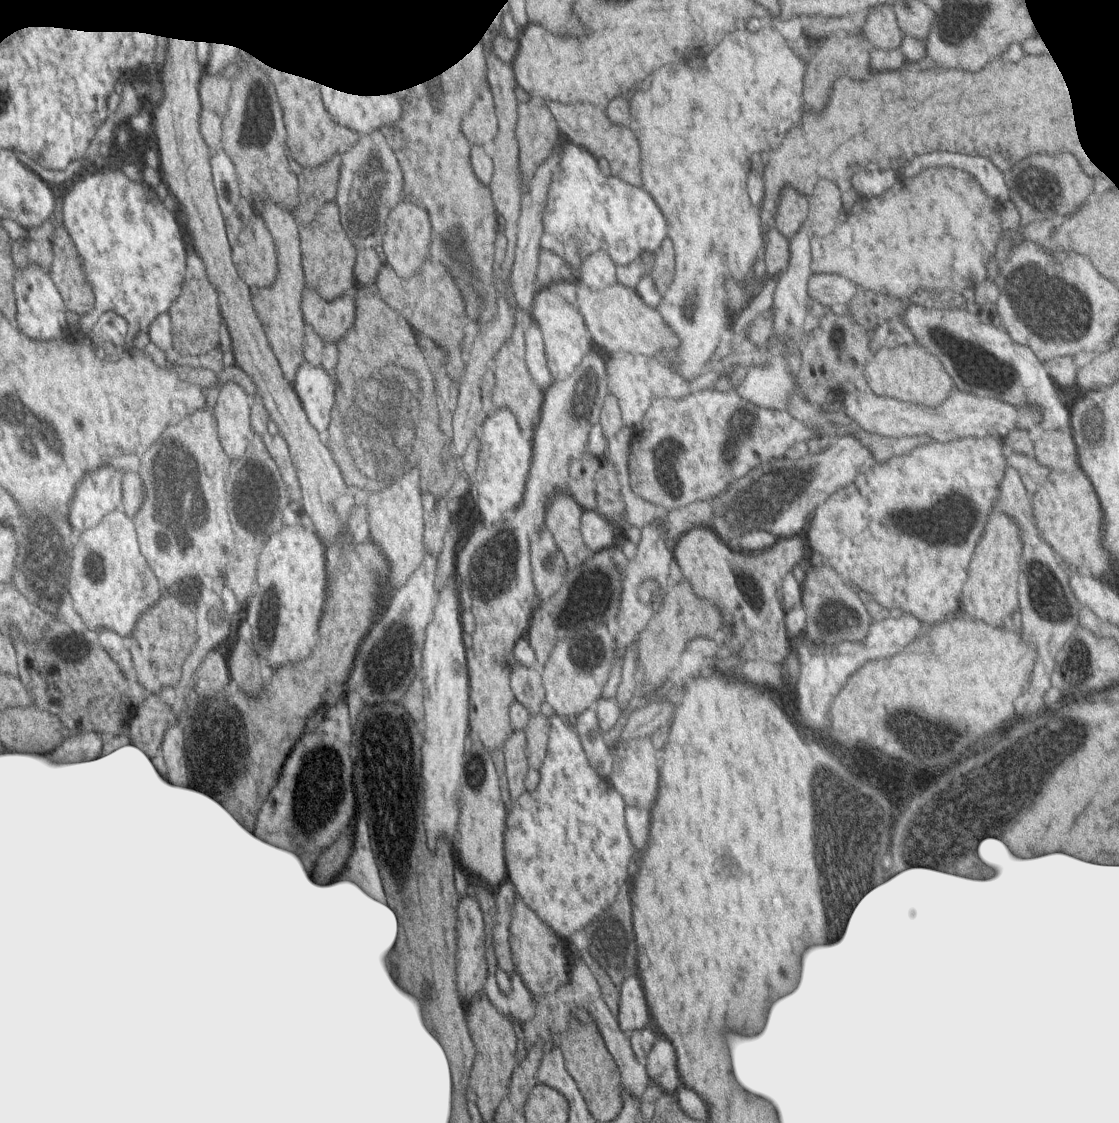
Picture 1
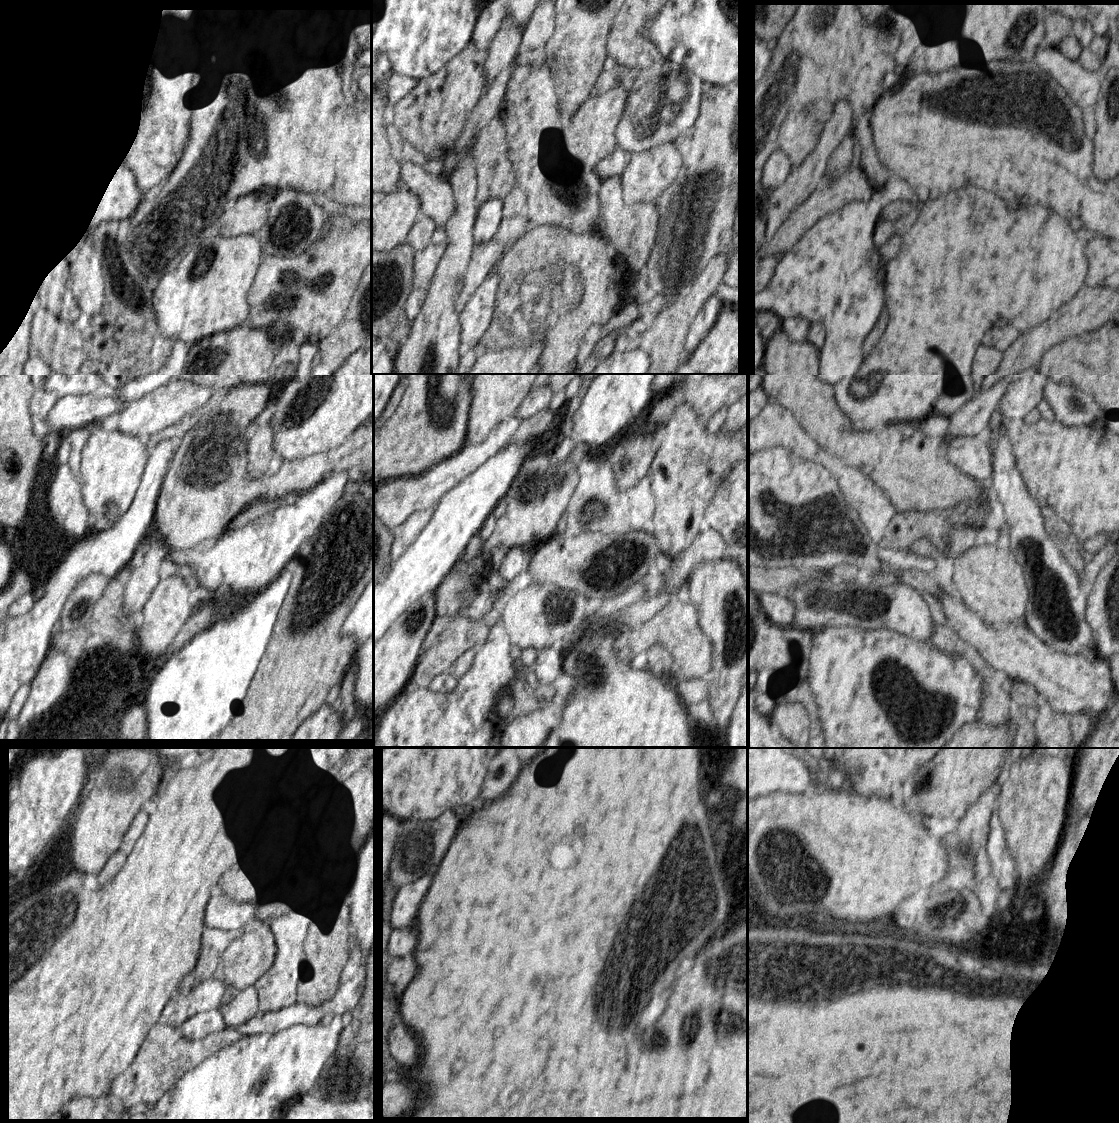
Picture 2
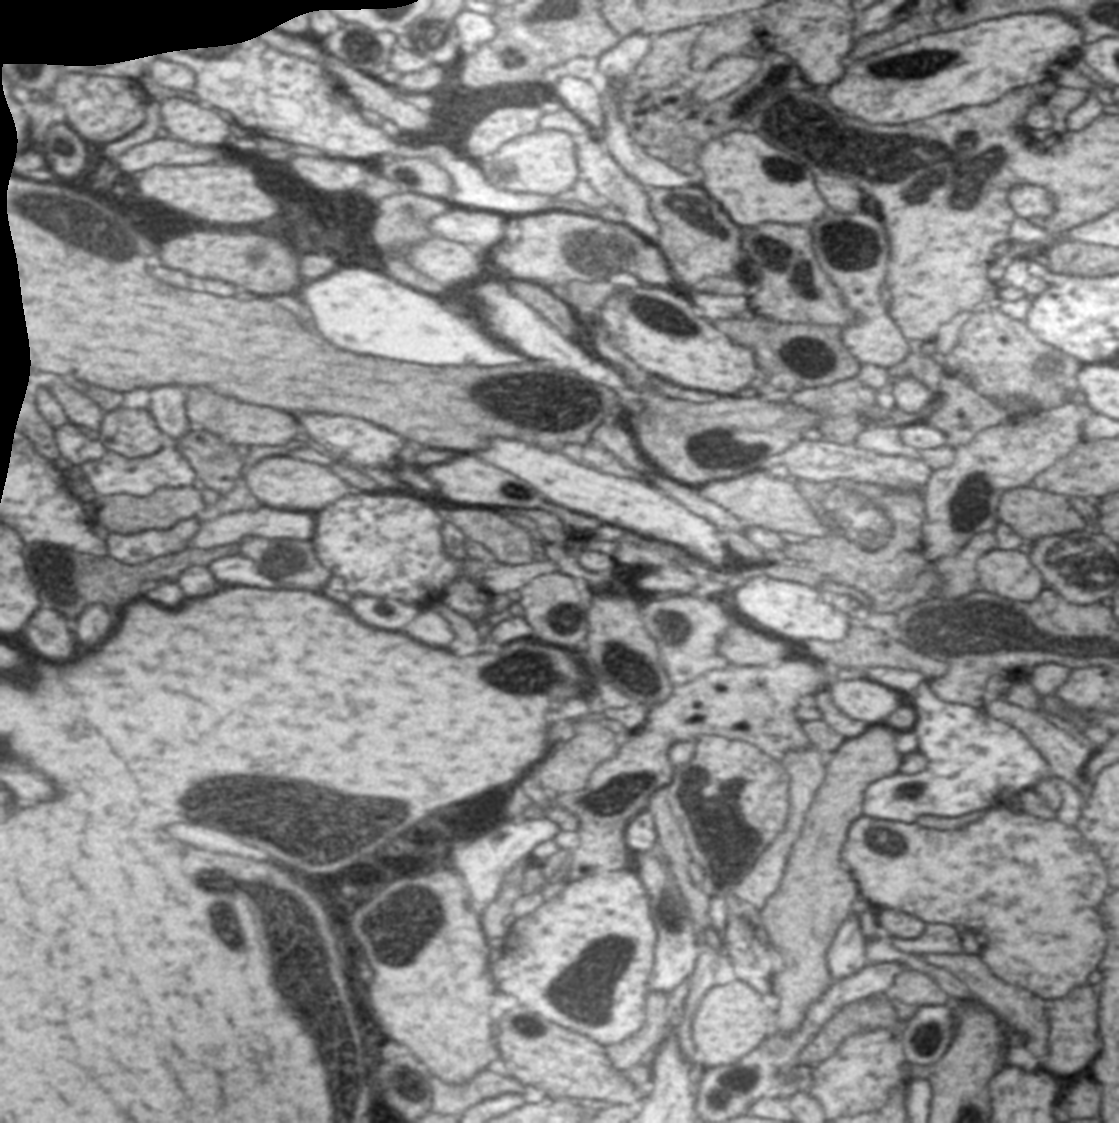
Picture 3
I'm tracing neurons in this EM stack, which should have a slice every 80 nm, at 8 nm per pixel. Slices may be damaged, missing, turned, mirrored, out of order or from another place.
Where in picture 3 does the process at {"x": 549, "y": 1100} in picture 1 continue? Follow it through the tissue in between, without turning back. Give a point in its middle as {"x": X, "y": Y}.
{"x": 132, "y": 434}

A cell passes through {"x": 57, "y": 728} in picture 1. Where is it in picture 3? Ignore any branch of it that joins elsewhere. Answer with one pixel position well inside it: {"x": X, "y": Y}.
{"x": 668, "y": 62}

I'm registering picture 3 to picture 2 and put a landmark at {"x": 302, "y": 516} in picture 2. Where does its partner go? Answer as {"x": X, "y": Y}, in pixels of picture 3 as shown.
{"x": 561, "y": 356}

